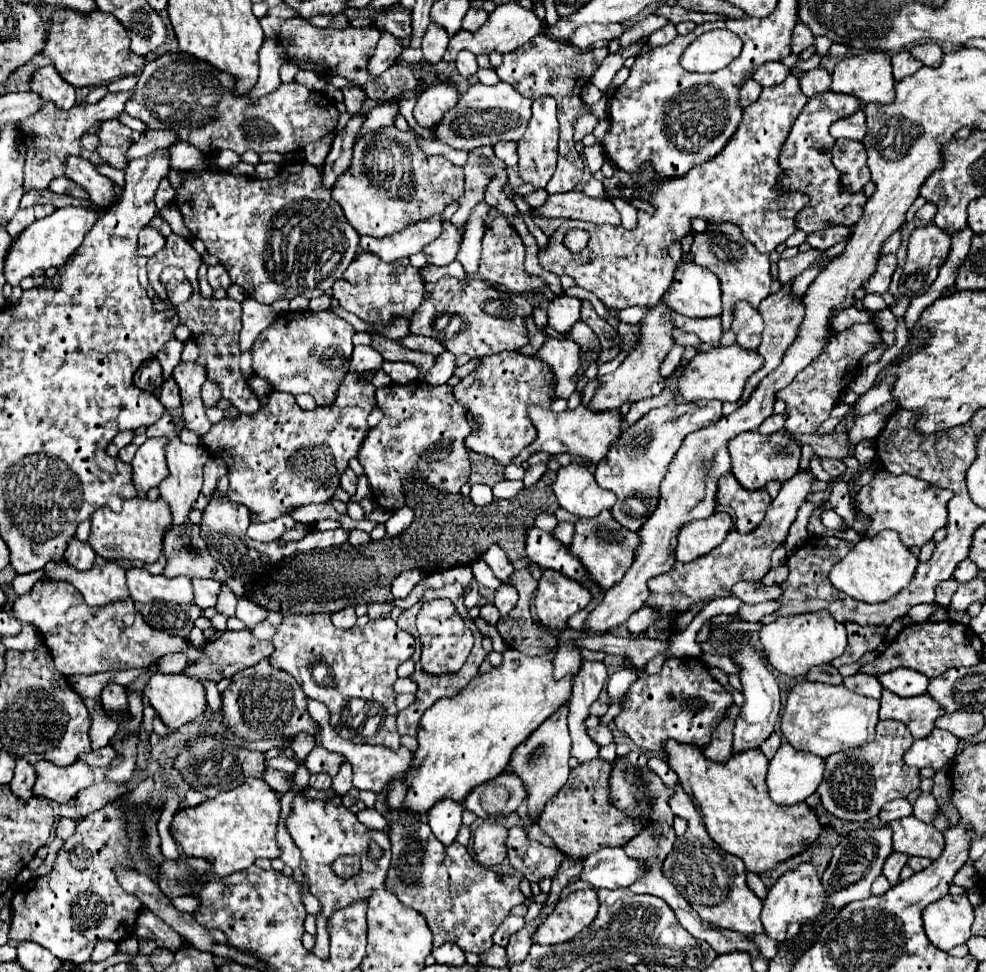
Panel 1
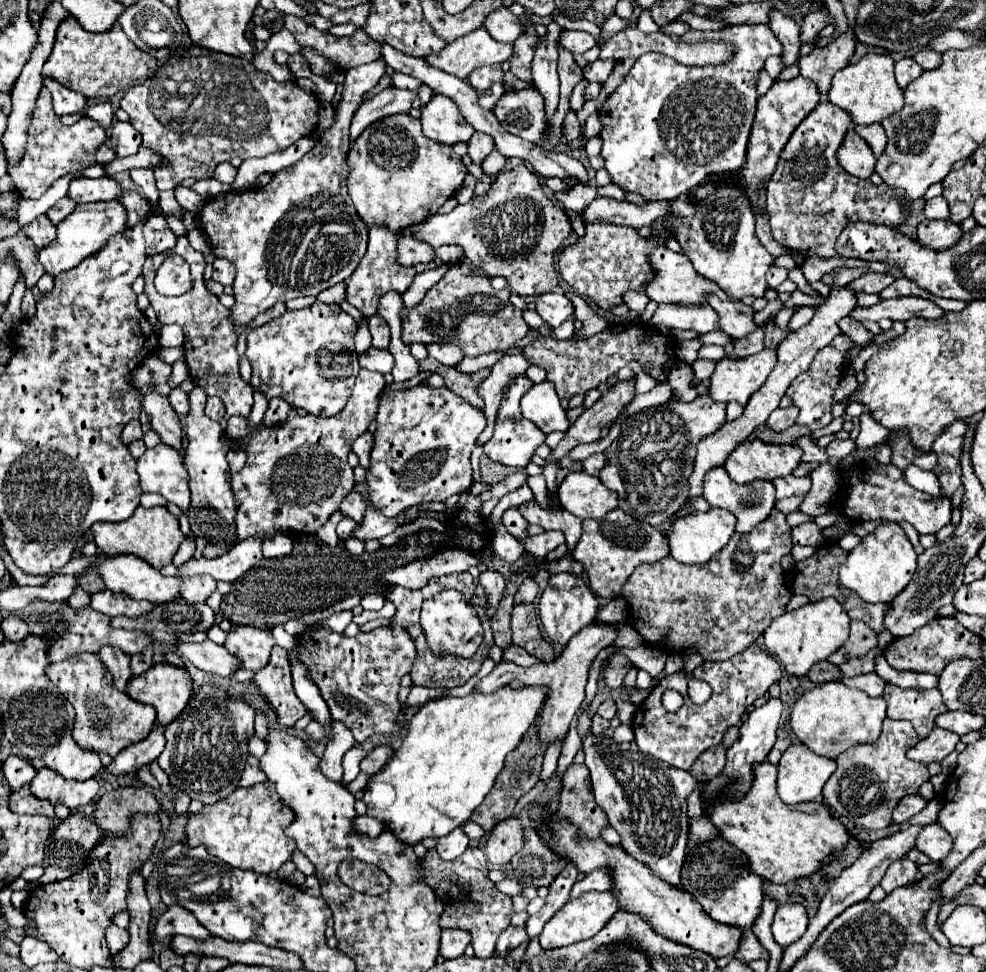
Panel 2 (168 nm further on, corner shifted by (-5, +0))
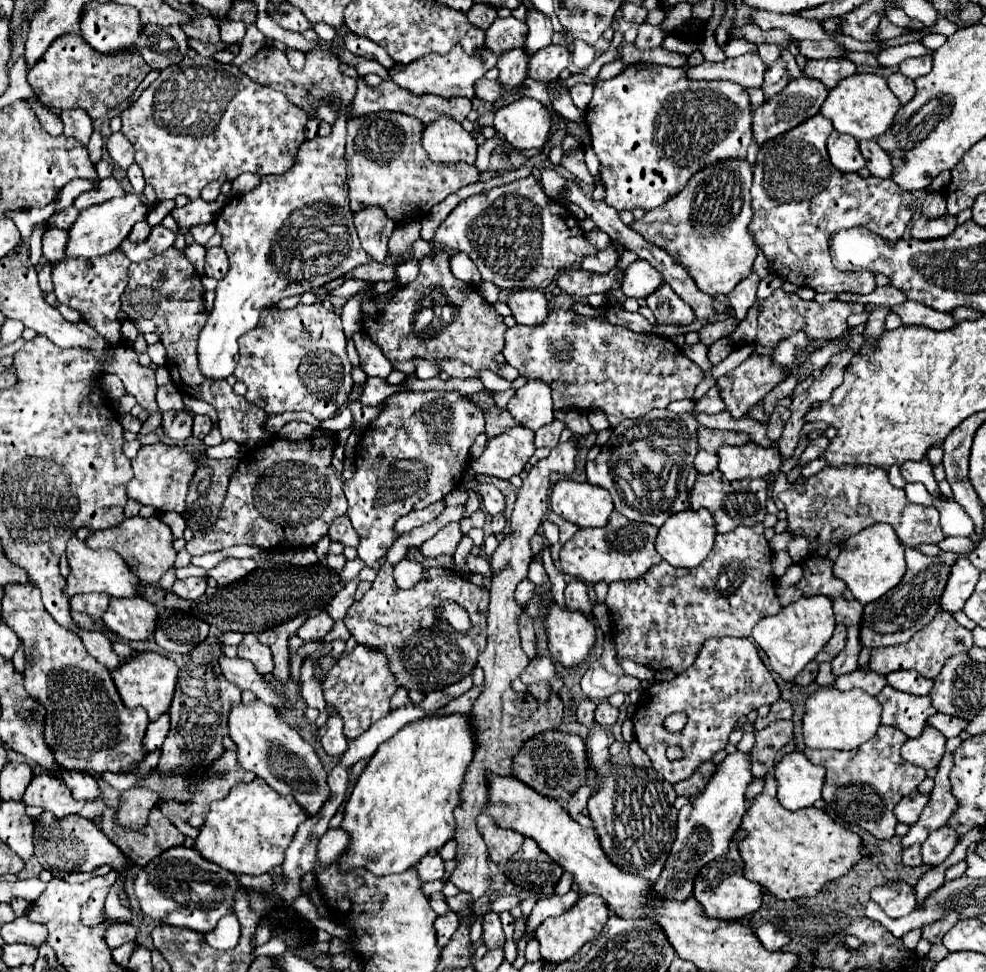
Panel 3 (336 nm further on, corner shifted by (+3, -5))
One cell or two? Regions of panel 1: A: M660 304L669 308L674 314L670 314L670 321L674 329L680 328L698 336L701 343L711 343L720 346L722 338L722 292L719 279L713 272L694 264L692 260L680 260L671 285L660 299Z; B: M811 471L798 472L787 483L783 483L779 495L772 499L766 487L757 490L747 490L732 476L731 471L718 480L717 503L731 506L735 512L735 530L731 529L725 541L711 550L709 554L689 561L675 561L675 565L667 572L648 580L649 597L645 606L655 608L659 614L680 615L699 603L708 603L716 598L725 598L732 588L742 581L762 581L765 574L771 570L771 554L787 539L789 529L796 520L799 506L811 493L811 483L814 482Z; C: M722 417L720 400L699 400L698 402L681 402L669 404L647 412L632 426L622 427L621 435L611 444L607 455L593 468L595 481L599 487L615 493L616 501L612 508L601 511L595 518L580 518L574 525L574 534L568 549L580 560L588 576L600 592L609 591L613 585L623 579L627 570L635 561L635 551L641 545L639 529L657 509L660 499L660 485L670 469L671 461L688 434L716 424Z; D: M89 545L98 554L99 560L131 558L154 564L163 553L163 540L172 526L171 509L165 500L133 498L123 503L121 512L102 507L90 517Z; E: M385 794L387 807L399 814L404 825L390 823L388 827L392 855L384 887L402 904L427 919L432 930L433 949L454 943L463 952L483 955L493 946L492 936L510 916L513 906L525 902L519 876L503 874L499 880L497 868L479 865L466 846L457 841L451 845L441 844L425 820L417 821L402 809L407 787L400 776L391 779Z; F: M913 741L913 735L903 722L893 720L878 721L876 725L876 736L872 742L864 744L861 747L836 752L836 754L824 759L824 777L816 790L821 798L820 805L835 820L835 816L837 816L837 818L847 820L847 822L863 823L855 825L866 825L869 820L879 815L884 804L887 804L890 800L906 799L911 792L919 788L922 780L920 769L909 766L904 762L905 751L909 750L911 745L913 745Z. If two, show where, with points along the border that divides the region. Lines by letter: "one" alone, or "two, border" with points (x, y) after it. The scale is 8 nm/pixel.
A: two, border (674, 313), (678, 312), (688, 318), (719, 317)
B: two, border (772, 499), (757, 527), (746, 533), (735, 530)
C: two, border (610, 509), (611, 514), (624, 527), (637, 532)
D: one
E: one
F: one

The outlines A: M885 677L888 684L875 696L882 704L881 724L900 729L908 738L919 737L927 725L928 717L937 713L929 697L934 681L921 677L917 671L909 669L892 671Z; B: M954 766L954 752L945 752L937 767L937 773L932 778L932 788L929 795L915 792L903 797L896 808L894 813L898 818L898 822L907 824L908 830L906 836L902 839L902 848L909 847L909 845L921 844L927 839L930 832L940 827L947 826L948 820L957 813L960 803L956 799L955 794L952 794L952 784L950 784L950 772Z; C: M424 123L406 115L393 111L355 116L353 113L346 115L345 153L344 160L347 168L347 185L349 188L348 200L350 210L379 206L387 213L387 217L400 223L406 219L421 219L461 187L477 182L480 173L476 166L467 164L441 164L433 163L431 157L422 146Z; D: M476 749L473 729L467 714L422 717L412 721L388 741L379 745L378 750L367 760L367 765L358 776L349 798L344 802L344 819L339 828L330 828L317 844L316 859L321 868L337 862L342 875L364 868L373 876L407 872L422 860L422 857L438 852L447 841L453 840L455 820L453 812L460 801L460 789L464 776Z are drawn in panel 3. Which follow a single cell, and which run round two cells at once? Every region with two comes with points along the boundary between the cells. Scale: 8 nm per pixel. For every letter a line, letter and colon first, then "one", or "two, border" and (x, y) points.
A: two, border (888, 684), (905, 692), (928, 696)
B: two, border (929, 795), (919, 816), (908, 827)
C: one
D: two, border (338, 828), (346, 834), (348, 841), (336, 859), (337, 861)

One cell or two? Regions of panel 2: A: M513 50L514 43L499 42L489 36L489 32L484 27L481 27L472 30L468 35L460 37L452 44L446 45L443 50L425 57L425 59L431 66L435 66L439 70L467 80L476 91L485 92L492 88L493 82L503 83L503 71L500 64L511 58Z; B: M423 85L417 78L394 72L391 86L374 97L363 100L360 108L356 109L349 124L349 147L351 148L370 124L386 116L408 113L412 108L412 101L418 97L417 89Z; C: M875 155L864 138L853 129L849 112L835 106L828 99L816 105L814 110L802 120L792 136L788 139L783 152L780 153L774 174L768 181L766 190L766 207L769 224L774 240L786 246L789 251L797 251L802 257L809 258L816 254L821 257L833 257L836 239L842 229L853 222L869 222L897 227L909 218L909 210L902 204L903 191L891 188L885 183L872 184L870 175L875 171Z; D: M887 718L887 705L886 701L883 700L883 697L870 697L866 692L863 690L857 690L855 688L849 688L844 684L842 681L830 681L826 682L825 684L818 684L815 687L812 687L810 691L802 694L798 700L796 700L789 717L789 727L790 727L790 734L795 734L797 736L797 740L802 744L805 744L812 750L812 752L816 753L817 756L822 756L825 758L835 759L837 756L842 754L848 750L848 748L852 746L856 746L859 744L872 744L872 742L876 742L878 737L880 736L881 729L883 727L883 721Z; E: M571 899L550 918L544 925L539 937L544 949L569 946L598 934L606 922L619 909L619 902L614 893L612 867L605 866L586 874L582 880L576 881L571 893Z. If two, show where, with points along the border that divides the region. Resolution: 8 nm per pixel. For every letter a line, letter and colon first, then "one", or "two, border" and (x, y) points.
A: two, border (499, 65), (489, 64), (475, 68), (466, 79)
B: two, border (391, 85), (404, 88), (416, 91)
C: two, border (852, 129), (843, 135), (836, 151), (836, 159), (849, 173), (868, 179)
D: one
E: two, border (613, 891), (591, 890), (571, 898)

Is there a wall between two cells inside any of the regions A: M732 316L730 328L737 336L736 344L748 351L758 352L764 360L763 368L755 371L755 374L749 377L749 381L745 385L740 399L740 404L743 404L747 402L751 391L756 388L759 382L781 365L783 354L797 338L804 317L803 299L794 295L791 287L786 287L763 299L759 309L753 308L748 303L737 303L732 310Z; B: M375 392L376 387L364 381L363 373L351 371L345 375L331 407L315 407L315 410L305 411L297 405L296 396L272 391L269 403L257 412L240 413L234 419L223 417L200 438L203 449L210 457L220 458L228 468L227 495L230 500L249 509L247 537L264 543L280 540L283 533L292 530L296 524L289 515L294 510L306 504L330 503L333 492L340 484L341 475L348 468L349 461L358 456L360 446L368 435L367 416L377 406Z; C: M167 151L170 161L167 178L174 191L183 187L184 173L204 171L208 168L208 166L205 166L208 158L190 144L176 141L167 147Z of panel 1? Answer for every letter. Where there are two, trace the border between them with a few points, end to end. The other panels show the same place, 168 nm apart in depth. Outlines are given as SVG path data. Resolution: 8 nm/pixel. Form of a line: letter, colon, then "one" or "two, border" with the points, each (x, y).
A: two, border (758, 309), (757, 311), (762, 317), (763, 327), (756, 350)
B: two, border (288, 515), (281, 514), (265, 522), (250, 523)
C: one

